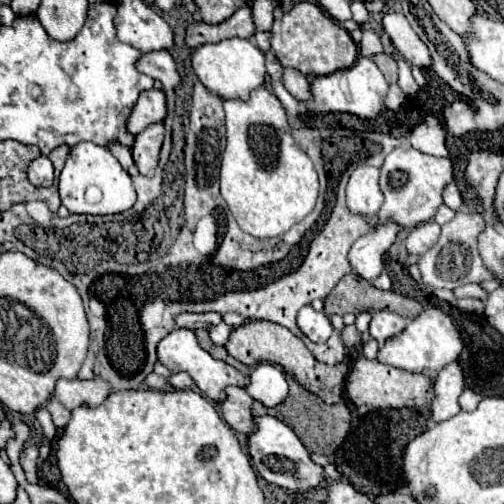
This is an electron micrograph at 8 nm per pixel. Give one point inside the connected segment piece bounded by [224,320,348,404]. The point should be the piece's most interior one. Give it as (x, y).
(260, 340)

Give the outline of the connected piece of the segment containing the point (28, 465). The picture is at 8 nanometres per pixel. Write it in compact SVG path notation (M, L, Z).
M38 446L24 448L22 454L20 454L20 464L24 468L26 480L30 484L38 484L38 474L36 474L36 468L38 468Z

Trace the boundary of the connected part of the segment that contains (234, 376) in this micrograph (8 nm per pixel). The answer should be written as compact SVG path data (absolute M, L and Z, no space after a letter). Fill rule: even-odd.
M178 328L178 330L172 330L170 334L166 334L160 344L158 344L158 360L170 368L172 372L186 372L190 374L190 378L194 380L194 384L200 388L200 392L204 396L208 396L210 400L218 402L218 400L224 400L224 388L234 384L234 386L246 386L248 384L248 376L244 376L242 372L238 372L236 368L228 366L226 362L222 360L214 360L206 350L202 350L196 342L196 336L192 330L186 330L186 328Z

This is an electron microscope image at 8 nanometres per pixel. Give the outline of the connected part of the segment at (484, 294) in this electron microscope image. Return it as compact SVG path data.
M468 284L468 286L460 286L454 290L456 298L478 298L478 300L486 300L490 296L488 290L484 290L480 284Z

